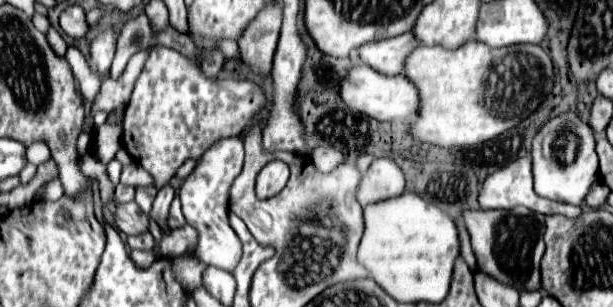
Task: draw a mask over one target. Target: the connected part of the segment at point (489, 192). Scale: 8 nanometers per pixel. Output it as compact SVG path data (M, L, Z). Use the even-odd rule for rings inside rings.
M520 158L520 160L514 160L510 162L508 166L496 170L494 174L490 174L484 184L482 184L482 190L480 190L480 196L478 196L478 202L480 202L480 208L482 210L496 210L496 208L514 208L514 206L526 206L534 212L540 212L540 214L562 214L562 216L568 216L568 218L576 218L582 214L580 206L570 206L570 204L560 204L560 202L552 202L548 198L540 198L534 188L532 188L532 160L530 158Z

